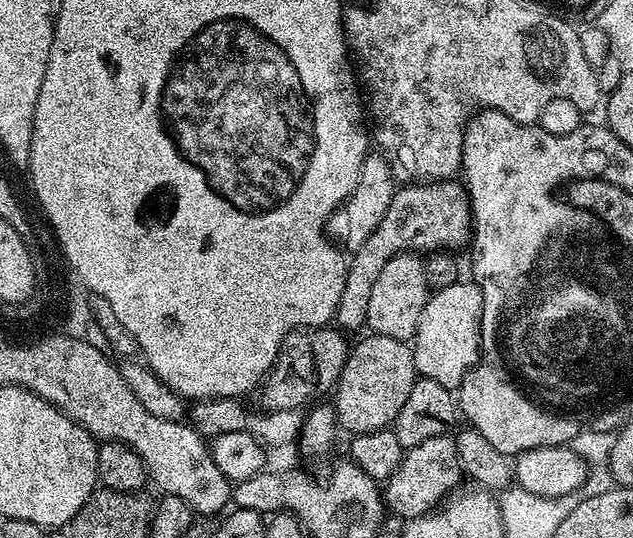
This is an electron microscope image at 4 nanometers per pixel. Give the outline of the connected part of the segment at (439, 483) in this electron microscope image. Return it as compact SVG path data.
M446 435L427 439L427 443L419 443L419 447L404 450L395 475L384 482L384 503L388 512L398 517L424 517L438 508L460 486L457 484L461 479L463 480L463 472L454 438Z

